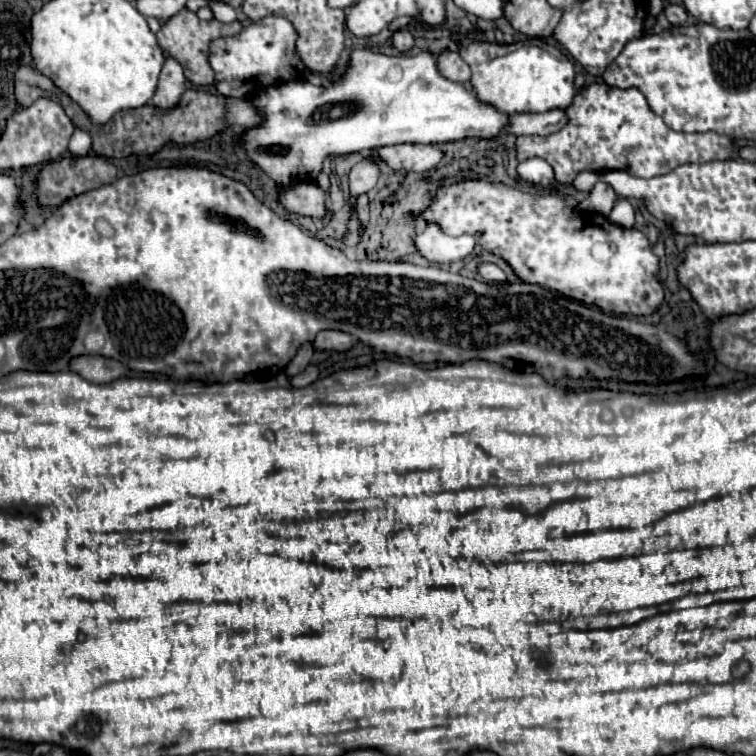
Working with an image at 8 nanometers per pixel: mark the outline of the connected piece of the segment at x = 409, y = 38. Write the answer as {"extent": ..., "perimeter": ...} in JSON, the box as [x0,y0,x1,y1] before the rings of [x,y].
{"extent":[391,29,413,53],"perimeter":[[[397,29],[397,31],[393,33],[391,41],[393,41],[393,45],[395,45],[401,53],[405,53],[405,51],[409,51],[409,49],[413,47],[413,35],[411,35],[407,29]]]}

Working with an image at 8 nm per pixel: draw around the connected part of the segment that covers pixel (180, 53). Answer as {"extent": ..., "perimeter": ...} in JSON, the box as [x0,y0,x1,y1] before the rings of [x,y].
{"extent":[157,9,243,85],"perimeter":[[[183,9],[161,25],[161,29],[157,31],[157,41],[167,55],[171,55],[173,59],[177,59],[181,63],[181,67],[185,69],[185,77],[191,83],[195,83],[195,85],[213,85],[215,83],[215,73],[213,73],[213,69],[209,67],[209,61],[207,61],[209,41],[213,41],[217,37],[237,35],[241,29],[243,29],[243,25],[239,21],[233,21],[233,23],[221,23],[217,19],[201,21],[193,11]]]}

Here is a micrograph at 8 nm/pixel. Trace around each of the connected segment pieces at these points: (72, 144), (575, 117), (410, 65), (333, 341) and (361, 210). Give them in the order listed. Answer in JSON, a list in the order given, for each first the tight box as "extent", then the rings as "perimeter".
[{"extent":[69,129,91,157],"perimeter":[[[75,129],[71,141],[69,141],[69,153],[75,155],[75,157],[83,157],[91,151],[91,137],[87,131],[81,131],[81,129]]]},{"extent":[517,83,733,185],"perimeter":[[[593,83],[577,91],[573,103],[565,109],[569,123],[547,137],[523,135],[517,137],[519,161],[541,157],[553,171],[561,185],[571,185],[581,171],[617,169],[639,177],[665,175],[685,163],[707,163],[715,159],[733,157],[733,141],[713,131],[707,133],[677,133],[649,109],[645,95],[639,89],[619,89],[607,83]]]},{"extent":[241,49,509,187],"perimeter":[[[367,49],[353,51],[353,63],[347,73],[331,87],[317,87],[303,79],[273,85],[259,93],[253,103],[263,115],[263,123],[249,129],[241,137],[241,145],[249,159],[257,163],[277,185],[285,187],[295,179],[315,179],[329,155],[347,155],[371,151],[397,143],[455,143],[461,139],[493,139],[509,127],[509,115],[497,111],[493,105],[477,99],[461,83],[439,75],[435,55],[421,51],[415,57],[387,57]]]},{"extent":[313,331,353,351],"perimeter":[[[321,331],[313,341],[315,351],[349,351],[353,345],[353,337],[343,331]]]},{"extent":[355,193,369,225],"perimeter":[[[363,193],[363,195],[357,197],[355,209],[357,209],[357,215],[359,215],[361,223],[367,225],[367,221],[369,221],[369,197],[367,197],[367,193]]]}]

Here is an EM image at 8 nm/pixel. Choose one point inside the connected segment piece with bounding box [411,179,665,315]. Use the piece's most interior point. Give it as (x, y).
(605, 265)

